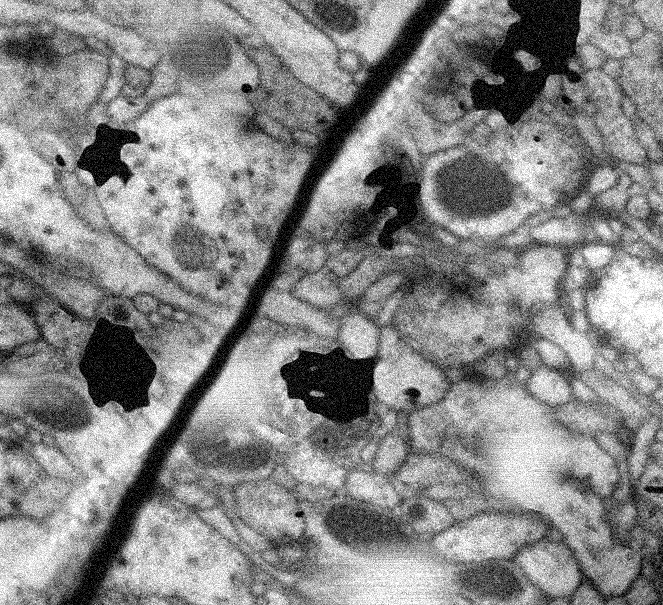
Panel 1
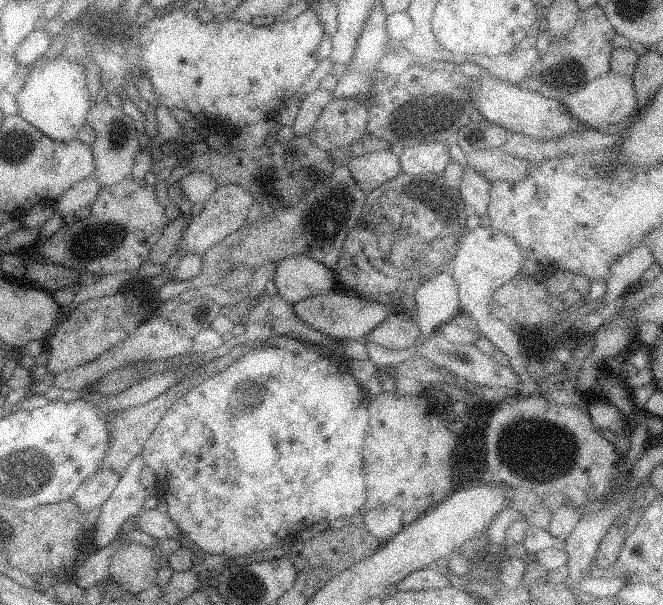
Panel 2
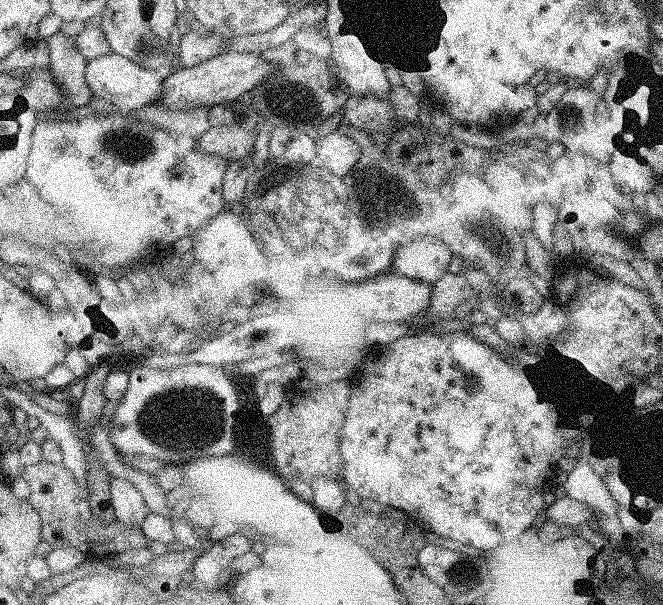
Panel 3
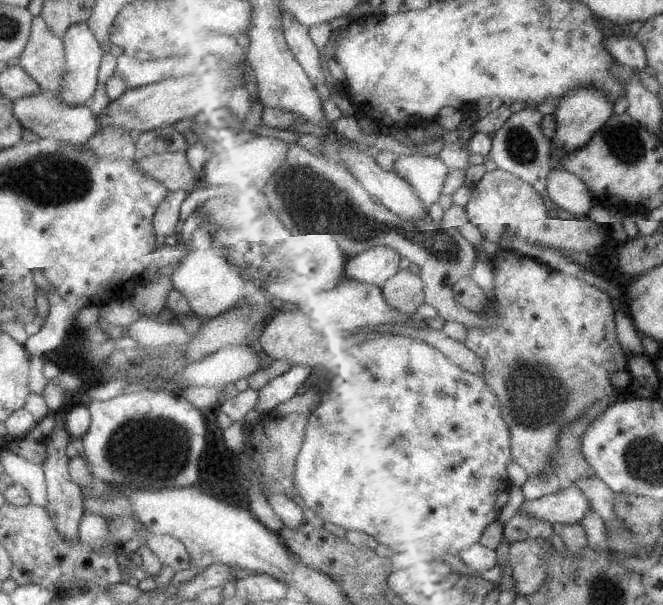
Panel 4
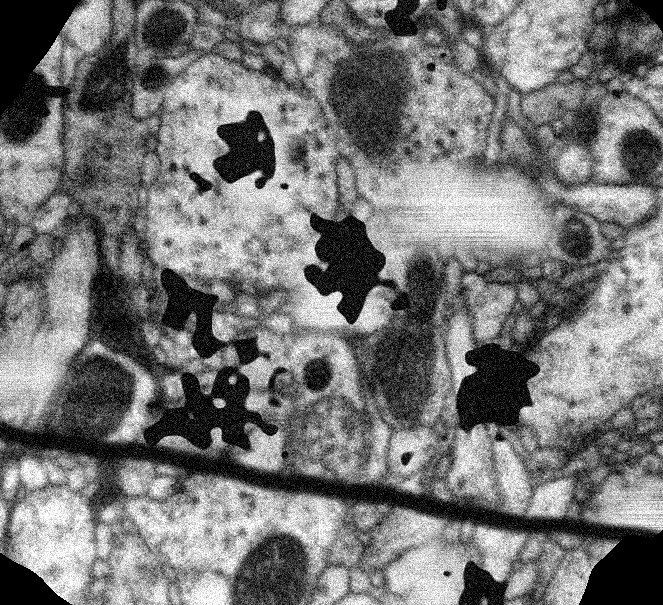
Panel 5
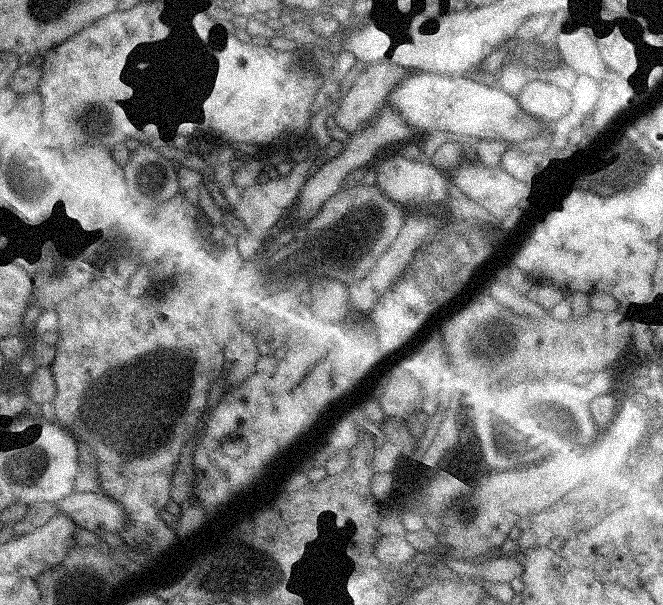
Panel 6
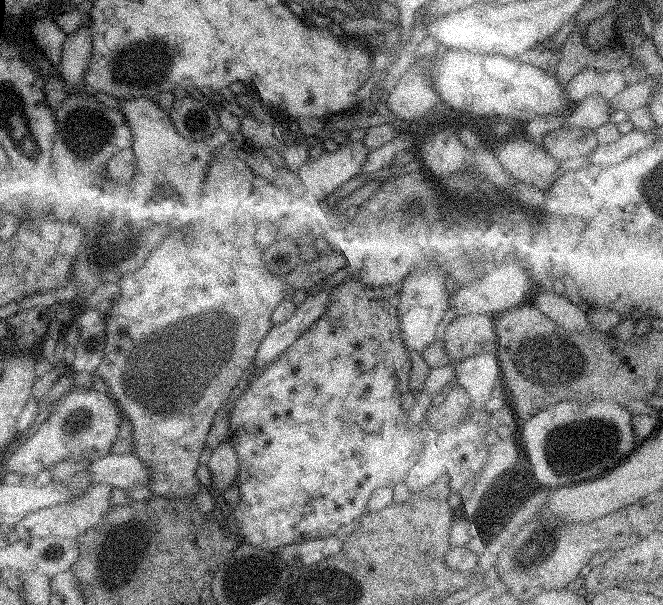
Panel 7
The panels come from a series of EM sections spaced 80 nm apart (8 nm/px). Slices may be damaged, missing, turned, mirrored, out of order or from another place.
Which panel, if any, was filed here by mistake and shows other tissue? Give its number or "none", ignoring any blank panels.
none

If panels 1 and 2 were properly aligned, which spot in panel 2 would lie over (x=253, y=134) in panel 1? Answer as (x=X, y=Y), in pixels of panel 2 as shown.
(x=294, y=519)

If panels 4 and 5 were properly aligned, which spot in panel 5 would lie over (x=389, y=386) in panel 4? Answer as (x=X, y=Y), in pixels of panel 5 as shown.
(x=283, y=220)

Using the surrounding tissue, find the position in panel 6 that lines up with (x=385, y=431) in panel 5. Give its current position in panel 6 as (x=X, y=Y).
(x=410, y=217)

